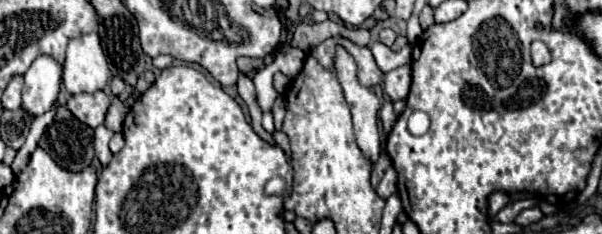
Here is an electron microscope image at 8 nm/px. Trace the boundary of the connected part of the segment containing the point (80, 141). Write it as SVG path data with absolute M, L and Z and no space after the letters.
M61 107L45 133L51 143L47 151L61 167L79 171L81 165L85 165L83 155L93 147L91 127L77 121L65 107Z

